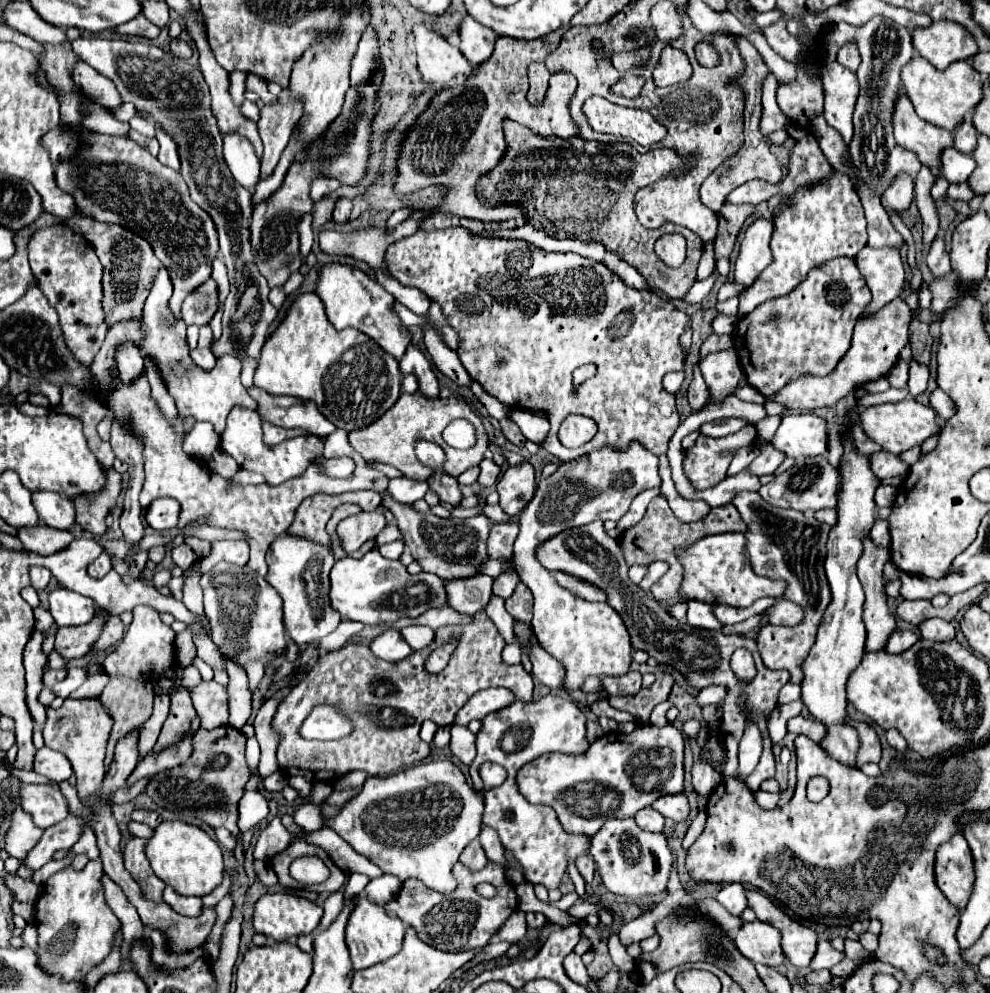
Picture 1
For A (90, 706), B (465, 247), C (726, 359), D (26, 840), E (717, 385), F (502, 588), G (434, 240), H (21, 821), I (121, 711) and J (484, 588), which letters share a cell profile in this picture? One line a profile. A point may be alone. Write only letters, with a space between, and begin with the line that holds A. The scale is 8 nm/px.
A
B G
C E
D H
F
I
J

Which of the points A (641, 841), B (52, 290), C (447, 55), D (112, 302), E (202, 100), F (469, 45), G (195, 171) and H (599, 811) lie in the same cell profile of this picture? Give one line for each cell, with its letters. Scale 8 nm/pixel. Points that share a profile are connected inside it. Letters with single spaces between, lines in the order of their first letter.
A
B
C
D
E G
F
H

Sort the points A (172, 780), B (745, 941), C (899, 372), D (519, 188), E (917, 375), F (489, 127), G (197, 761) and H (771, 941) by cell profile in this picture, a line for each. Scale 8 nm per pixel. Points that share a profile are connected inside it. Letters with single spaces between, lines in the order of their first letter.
A G
B H
C
D
E
F

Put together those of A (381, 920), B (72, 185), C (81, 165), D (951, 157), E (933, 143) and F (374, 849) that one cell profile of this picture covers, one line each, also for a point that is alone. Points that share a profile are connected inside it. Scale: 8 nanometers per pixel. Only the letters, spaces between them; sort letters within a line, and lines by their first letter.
A
B C
D
E
F

